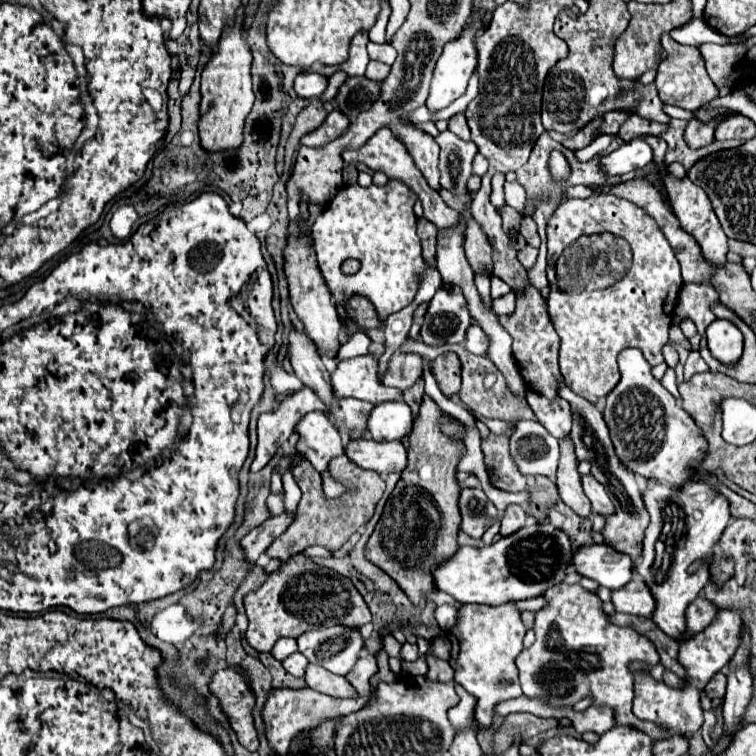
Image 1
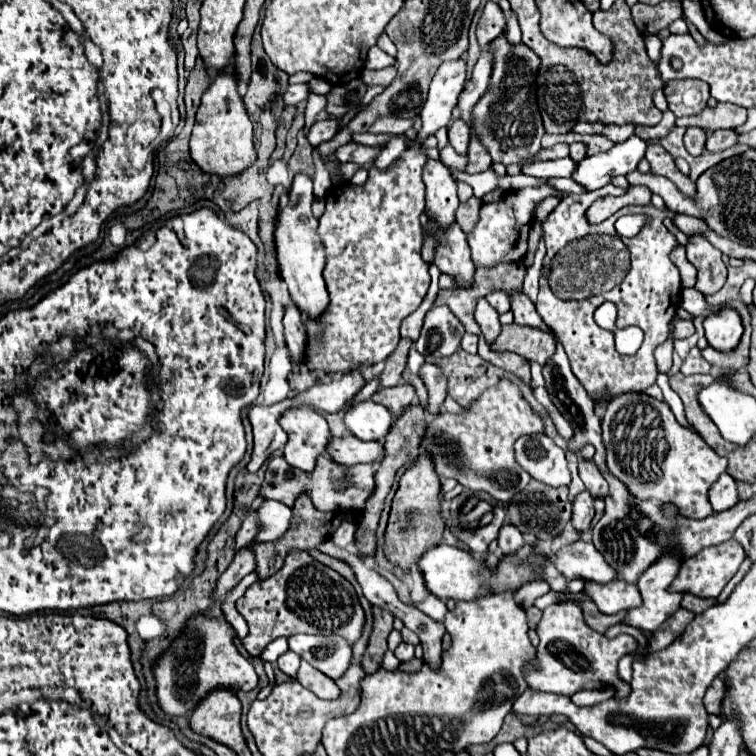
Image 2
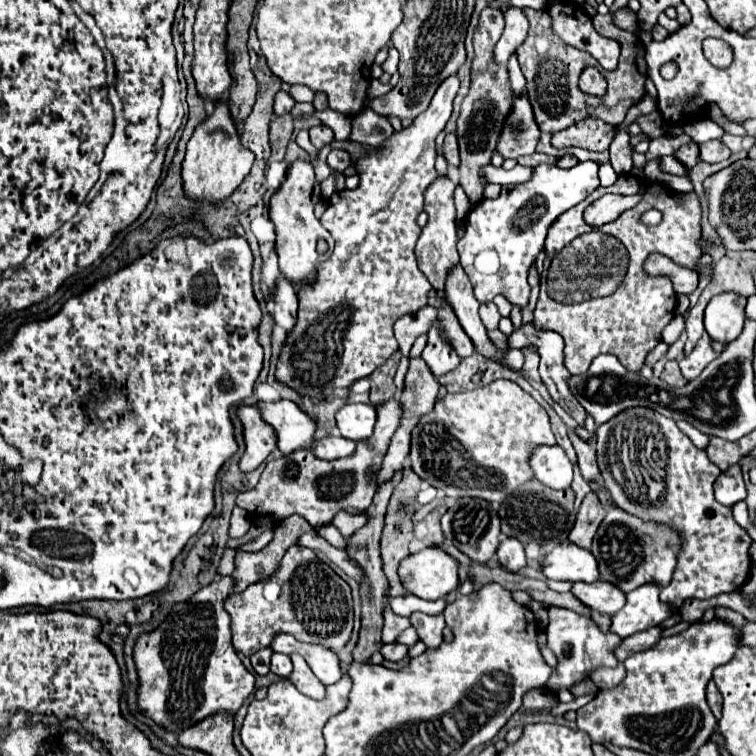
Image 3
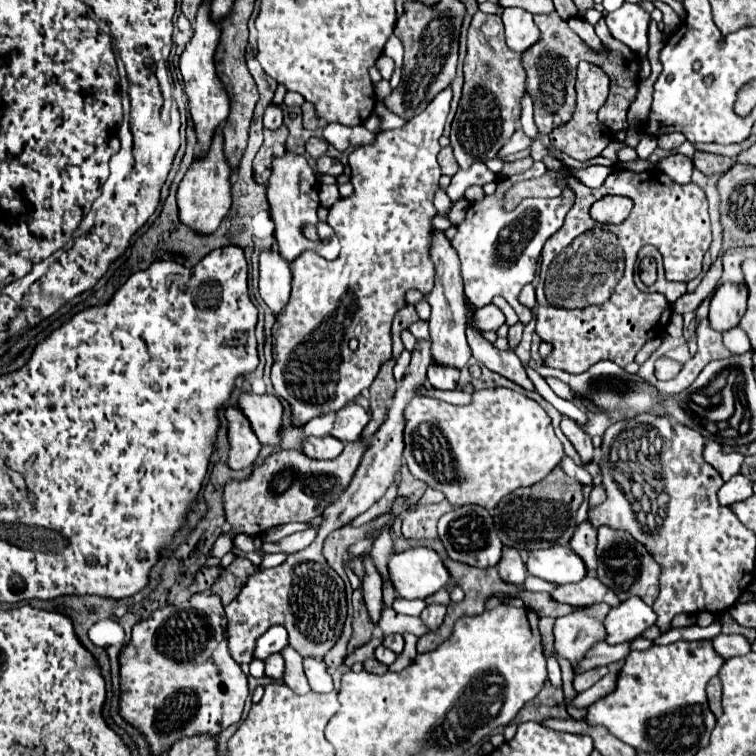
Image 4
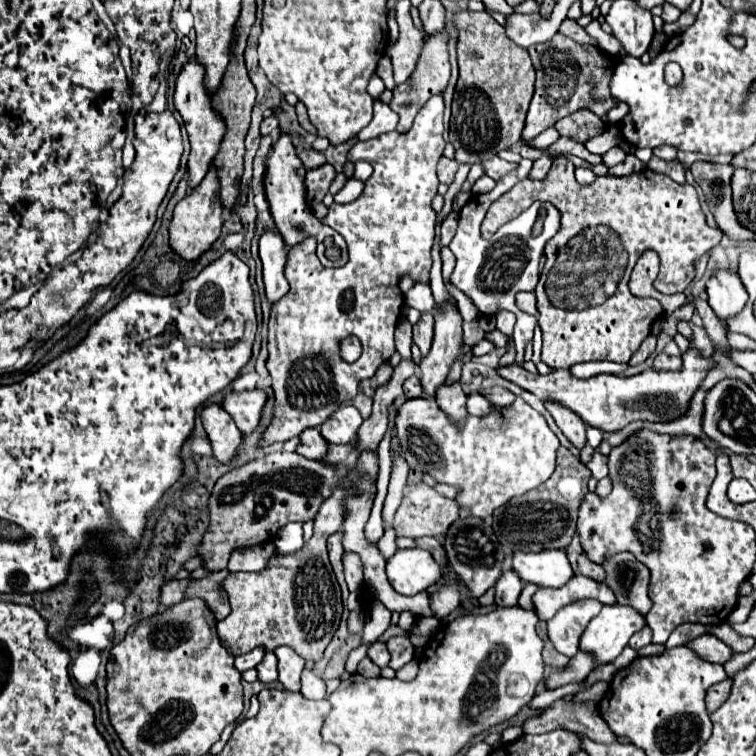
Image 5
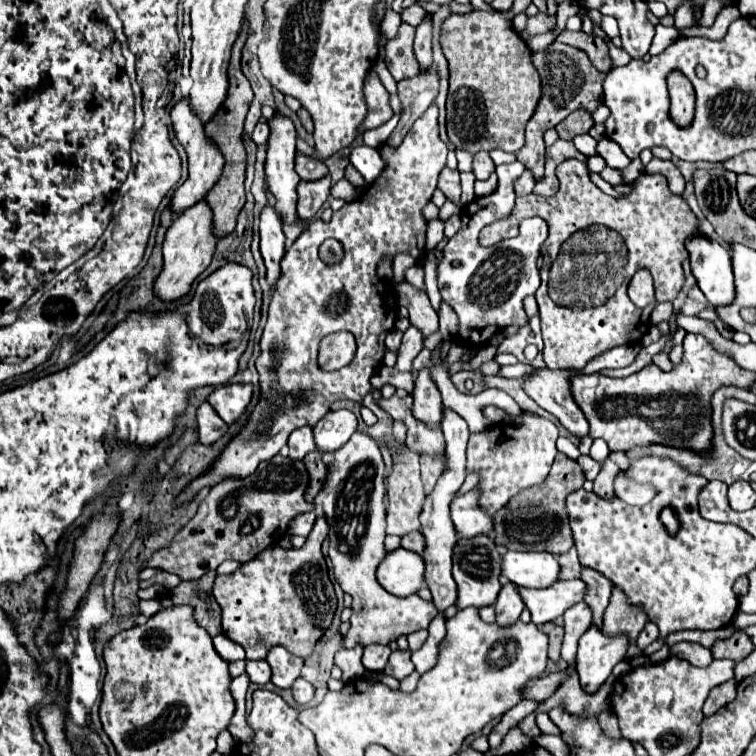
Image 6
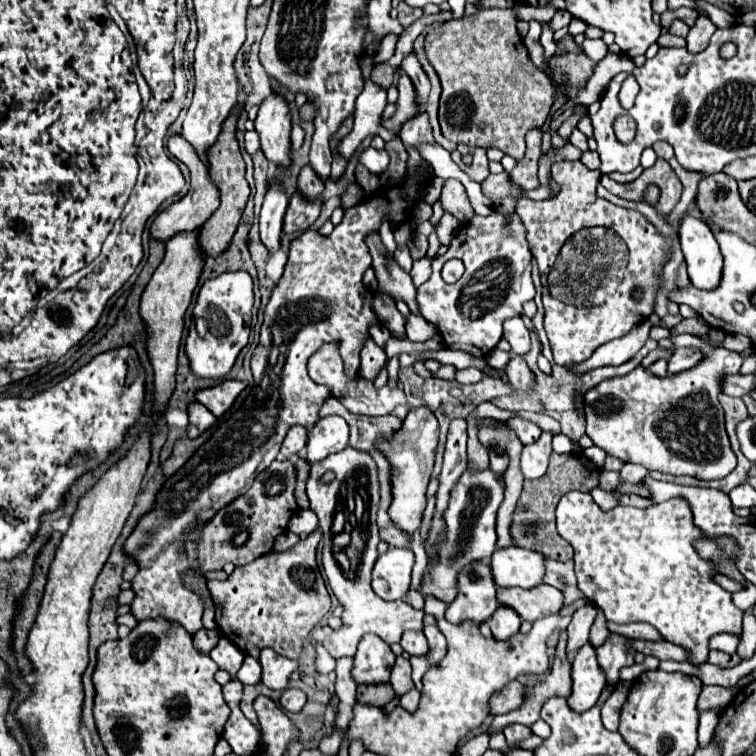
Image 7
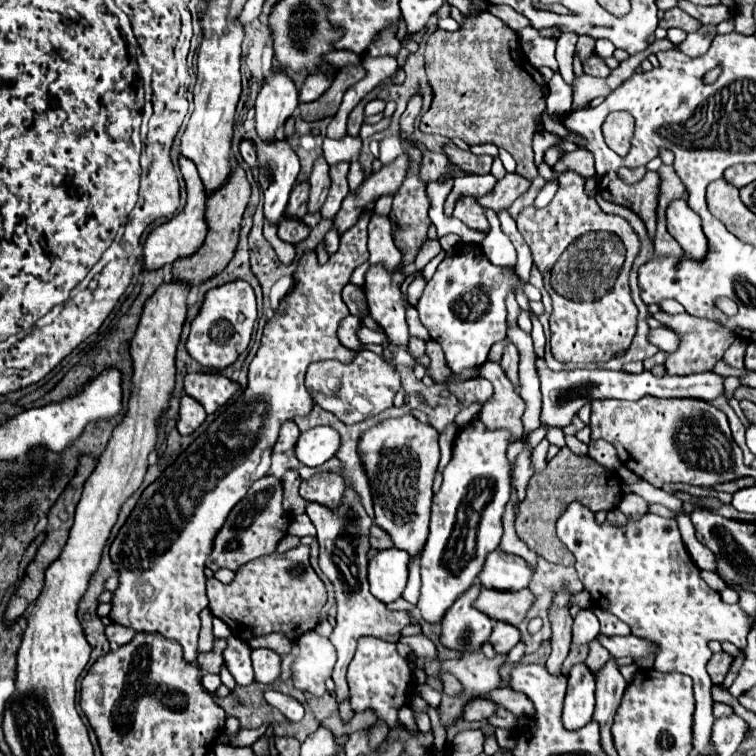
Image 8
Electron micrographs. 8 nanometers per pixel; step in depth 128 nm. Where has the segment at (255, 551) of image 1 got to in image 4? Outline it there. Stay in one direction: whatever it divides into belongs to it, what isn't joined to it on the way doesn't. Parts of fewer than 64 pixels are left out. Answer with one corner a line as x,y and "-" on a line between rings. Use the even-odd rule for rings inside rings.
198,592
198,594
192,594
186,602
182,604
168,604
160,610
156,610
150,618
146,618
144,622
136,624
132,628
132,640
128,642
128,646
124,646
122,654
120,654
120,714
126,722
130,722
132,726
136,726
142,734
146,734
150,746
152,746
152,752
154,754
162,754
166,752
174,740
178,738
184,738
184,736
194,736
194,734
202,734
202,732
208,732
208,734
218,734
222,732
224,728
228,728
230,724
236,724
242,716
242,710
244,710
244,702
250,694
248,690
248,678
246,674
242,672
242,668
232,660
230,654
214,654
214,650
220,646
220,642
226,638
226,614
224,614
224,608
222,608
222,602
216,594
210,594
210,592

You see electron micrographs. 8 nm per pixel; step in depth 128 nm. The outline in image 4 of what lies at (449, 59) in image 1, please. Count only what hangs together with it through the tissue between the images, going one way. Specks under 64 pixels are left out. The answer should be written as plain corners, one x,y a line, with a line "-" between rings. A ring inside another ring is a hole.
446,88
442,94
438,94
430,106
414,116
410,122
406,122
404,128
396,128
396,130
384,130
376,136
376,140
372,144
366,144
366,146
358,146
350,158
348,158
348,164
352,168
352,176
350,176
350,182
354,186
354,194
348,196
348,198
340,198
328,212
328,224
334,228
338,240
340,240
340,256
336,260
322,260
320,256
316,256
314,252
308,251
302,256
298,256
298,260
294,260
292,264
292,294
290,294
290,302
288,306
276,316
276,324
272,328
272,336
274,336
274,364
272,364
272,384
274,384
274,390
280,398
288,400
292,404
292,420
296,426
300,424
306,424
310,422
314,416
318,414
326,414
328,410
340,410
342,406
346,406
350,400
354,400
362,390
366,390
372,380
376,378
380,366
392,356
392,338
390,338
390,326
392,326
392,320
394,320
394,314
406,306
406,292
408,290
420,290
422,294
428,294
430,288
434,286
434,266
430,264
430,256
426,252
426,248
430,246
430,232
432,232
432,226
430,226
430,218
436,214
434,212
434,206
432,206
432,198
434,198
434,192
438,190
438,178
440,178
440,166
438,166
438,152
440,152
440,136
444,132
444,122
446,122
446,116
448,116
448,110
450,110
450,100
452,100
452,88
-
356,338
360,340
360,346
358,350
350,350
348,342

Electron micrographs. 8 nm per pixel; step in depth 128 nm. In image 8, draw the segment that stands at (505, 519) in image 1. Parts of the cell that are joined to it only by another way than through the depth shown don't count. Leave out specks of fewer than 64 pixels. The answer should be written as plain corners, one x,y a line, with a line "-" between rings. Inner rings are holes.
496,622
494,630
490,634
490,642
498,654
506,654
512,650
512,646
520,640
520,630
508,622

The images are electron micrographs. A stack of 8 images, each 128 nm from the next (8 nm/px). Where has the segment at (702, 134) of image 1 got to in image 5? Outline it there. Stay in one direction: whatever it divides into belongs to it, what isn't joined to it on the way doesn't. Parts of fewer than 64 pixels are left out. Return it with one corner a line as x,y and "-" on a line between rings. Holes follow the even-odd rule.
652,158
650,162
648,162
648,168
650,170
654,170
654,172
658,172
658,174
664,174
664,176
668,176
668,178
672,178
674,182
686,182
684,180
684,166
678,162
678,160
672,160
672,162
666,162
666,160
660,160
660,158

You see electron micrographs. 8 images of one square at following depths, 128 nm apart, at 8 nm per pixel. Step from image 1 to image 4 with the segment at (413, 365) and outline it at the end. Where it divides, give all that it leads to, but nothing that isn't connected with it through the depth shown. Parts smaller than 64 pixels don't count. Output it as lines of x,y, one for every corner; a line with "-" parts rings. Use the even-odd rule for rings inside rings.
366,438
346,444
342,454
334,460
312,460
302,450
278,450
260,468
256,468
248,480
226,484
226,522
236,532
262,536
268,528
278,524
314,520
348,488
366,450

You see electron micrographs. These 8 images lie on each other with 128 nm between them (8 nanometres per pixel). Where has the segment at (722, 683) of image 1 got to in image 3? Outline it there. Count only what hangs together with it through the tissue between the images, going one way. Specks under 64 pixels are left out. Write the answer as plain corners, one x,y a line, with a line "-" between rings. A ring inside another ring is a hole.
710,682
710,684
708,684
708,706
710,706
712,714
714,714
716,718
720,718
720,710
722,710
722,696
720,696
720,692
718,692
718,688
716,688
716,684
714,684
714,682

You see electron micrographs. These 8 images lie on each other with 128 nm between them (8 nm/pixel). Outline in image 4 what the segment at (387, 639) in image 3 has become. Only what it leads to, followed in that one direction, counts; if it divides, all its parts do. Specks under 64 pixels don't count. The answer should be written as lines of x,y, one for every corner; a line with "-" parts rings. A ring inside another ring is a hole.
384,528
384,532
378,536
378,540
374,542
372,546
372,562
378,570
378,574
382,576
384,584
390,582
390,576
388,576
388,560
392,556
392,538
390,538
390,528
-
386,604
382,606
382,614
380,614
380,620
378,620
378,628
382,630
384,636
390,636
394,632
398,632
398,634
412,632
416,636
426,634
426,628
424,628
422,620
412,618
412,616
404,616
404,614
398,614
390,606
386,606

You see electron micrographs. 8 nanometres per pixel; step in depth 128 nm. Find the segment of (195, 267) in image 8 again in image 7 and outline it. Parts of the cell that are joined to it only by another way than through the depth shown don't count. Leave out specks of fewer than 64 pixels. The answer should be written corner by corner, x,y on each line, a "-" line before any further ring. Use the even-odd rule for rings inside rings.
238,102
234,108
232,108
232,114
226,118
226,122
222,124
222,132
218,136
218,140
208,148
206,156
208,156
208,162
210,162
210,178
212,182
220,188
220,206
214,210
214,214
204,222
202,230
200,230
200,246
206,254
220,254
228,248
234,232
236,232
236,226
240,222
240,216
242,216
242,210
246,206
246,200
248,200
248,194
250,194
250,188
248,188
248,182
244,178
244,160
242,160
242,154
240,154
240,146
238,146
238,140
236,140
236,122
238,122
238,112
242,110
244,102

